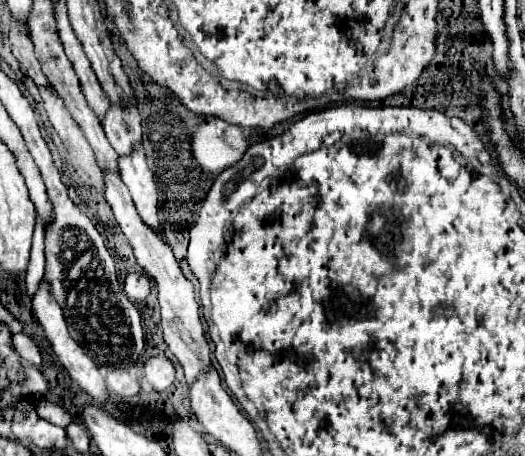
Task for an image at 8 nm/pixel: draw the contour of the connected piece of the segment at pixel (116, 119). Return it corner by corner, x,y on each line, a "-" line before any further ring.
130,97
126,105
110,105
102,119
102,129
118,155
128,155
132,145
140,141
140,113
132,99
134,97

